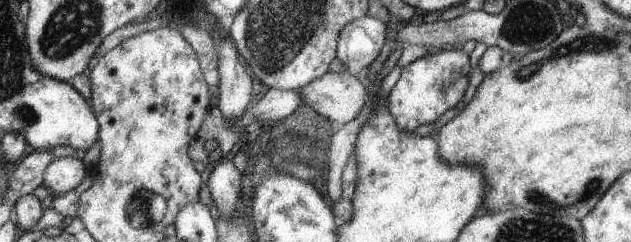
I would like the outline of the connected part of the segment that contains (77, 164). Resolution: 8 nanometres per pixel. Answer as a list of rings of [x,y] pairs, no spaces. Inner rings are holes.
[[[75,154],[70,157],[55,158],[42,175],[42,187],[47,188],[51,195],[60,196],[72,191],[84,179],[84,163]]]

